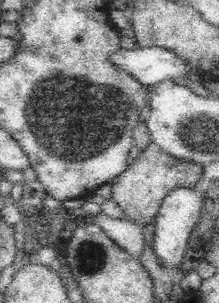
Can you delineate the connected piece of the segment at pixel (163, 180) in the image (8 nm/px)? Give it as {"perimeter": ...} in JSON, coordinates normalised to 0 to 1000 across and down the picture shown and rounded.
{"perimeter":[[[699,465],[667,475],[575,564],[516,591],[502,650],[575,700],[589,726],[671,746],[717,716],[749,653],[808,617],[895,614],[927,584],[922,548],[877,531],[822,531],[749,505]]]}

